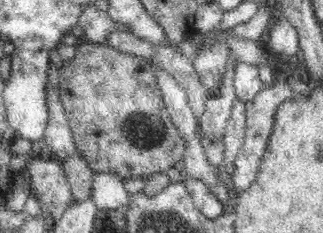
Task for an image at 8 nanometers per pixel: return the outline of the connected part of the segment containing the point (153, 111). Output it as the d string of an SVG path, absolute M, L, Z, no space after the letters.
M82 41L76 44L74 57L64 61L59 69L59 96L77 150L93 172L110 172L126 181L128 177L146 178L152 173L166 172L183 160L185 141L163 102L150 61L106 44Z

